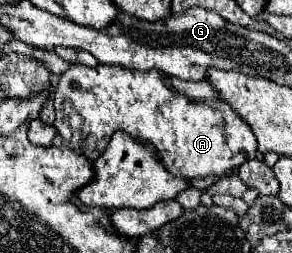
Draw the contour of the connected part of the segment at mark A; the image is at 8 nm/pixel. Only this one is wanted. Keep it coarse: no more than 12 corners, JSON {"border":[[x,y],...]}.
{"border":[[71,64],[55,128],[89,162],[129,132],[187,180],[257,152],[225,102],[163,72]]}

